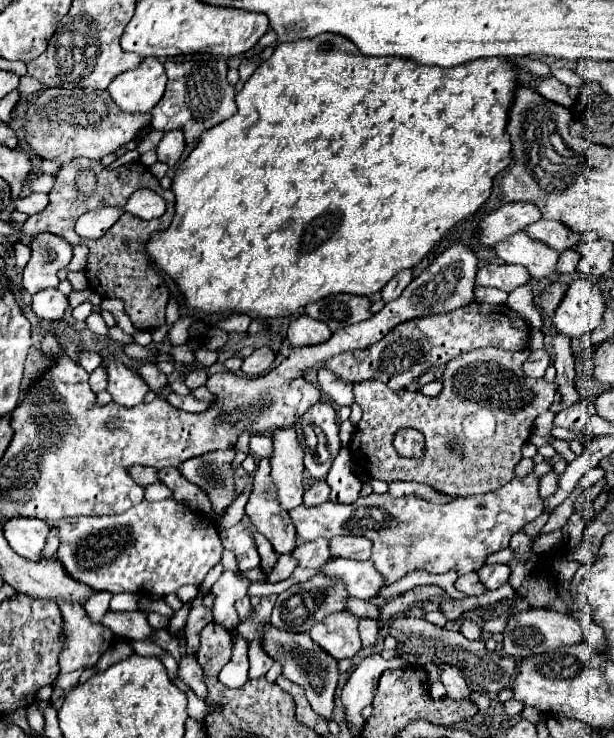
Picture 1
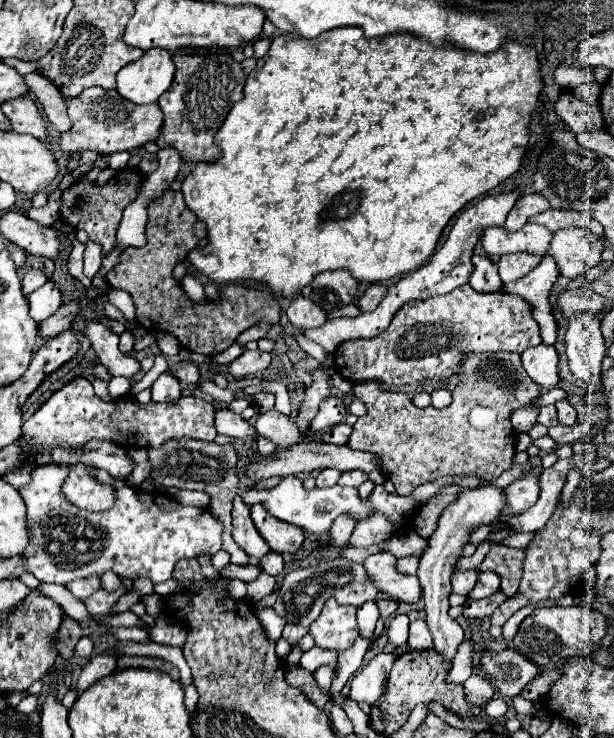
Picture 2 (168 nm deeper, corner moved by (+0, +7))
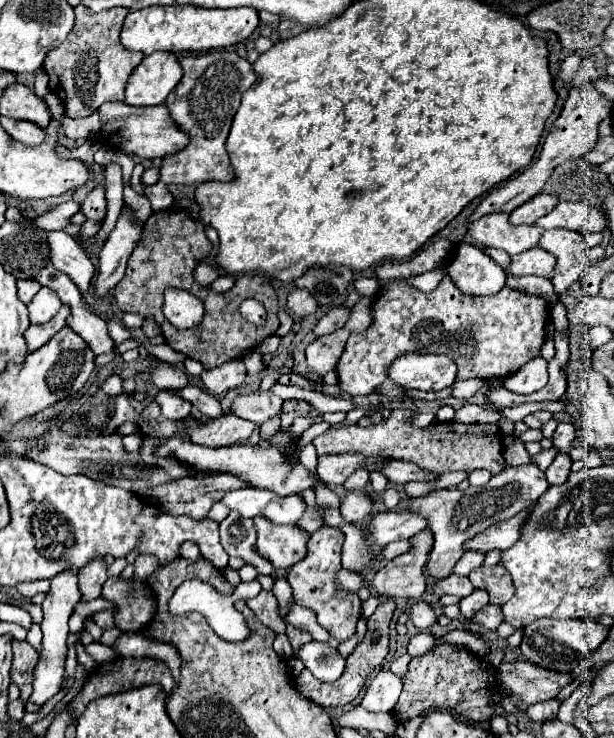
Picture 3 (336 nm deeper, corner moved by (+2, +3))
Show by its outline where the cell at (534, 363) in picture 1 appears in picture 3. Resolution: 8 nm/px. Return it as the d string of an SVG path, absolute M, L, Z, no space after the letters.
M542 356L534 358L534 362L528 362L518 370L518 374L512 374L510 378L504 378L504 388L514 394L532 394L536 390L542 390L548 382L546 372L546 360Z

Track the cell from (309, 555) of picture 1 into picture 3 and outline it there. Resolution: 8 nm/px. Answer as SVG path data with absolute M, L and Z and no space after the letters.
M348 492L346 498L342 500L342 506L340 506L340 512L342 512L342 518L348 520L348 522L358 522L358 520L366 520L370 514L372 514L372 496L368 492Z

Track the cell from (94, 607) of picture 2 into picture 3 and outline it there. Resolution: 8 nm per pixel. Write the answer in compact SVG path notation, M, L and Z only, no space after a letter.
M94 556L86 566L80 568L78 586L82 592L82 602L90 602L100 596L102 582L106 582L106 578L108 578L106 570L108 570L108 564L100 556Z

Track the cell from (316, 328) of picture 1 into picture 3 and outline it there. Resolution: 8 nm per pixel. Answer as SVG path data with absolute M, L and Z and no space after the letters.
M292 290L288 294L288 310L292 316L296 318L304 318L304 316L310 316L316 312L316 300L310 296L308 290Z

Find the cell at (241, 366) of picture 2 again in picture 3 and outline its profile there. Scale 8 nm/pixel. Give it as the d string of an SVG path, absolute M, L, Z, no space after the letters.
M242 360L238 362L226 362L226 366L218 366L218 368L212 368L212 370L206 370L200 374L202 382L204 382L204 388L218 396L218 394L224 394L232 388L238 388L244 384L244 378L246 378L246 366Z

